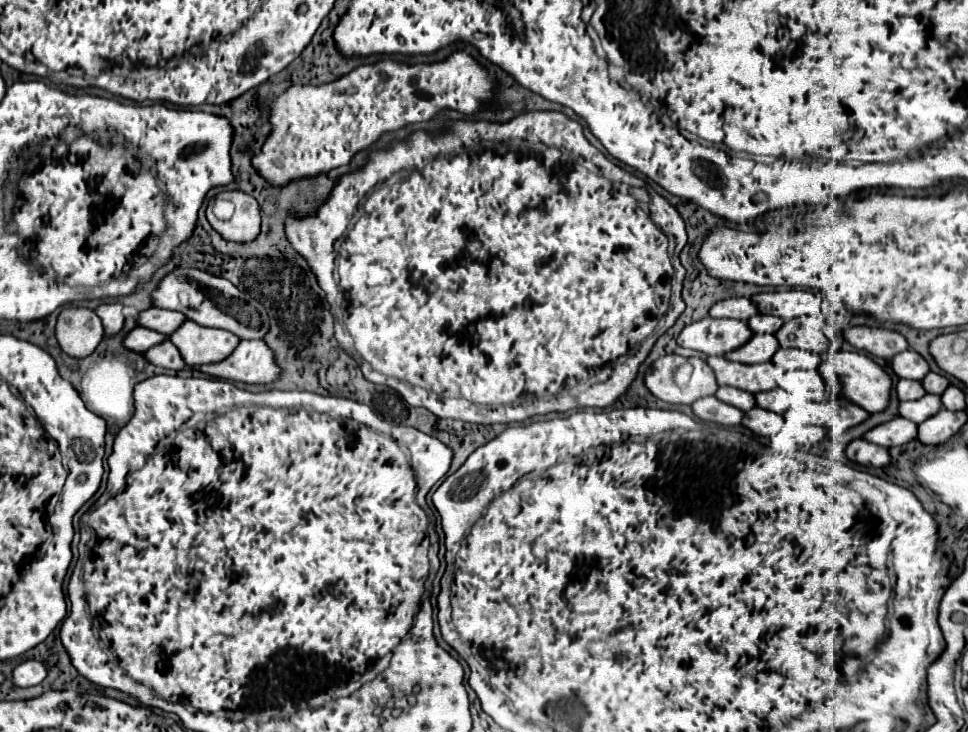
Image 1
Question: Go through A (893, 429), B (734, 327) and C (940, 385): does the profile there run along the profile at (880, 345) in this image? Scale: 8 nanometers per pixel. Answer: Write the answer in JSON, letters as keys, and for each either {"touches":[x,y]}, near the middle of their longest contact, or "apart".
{"A":"apart","B":"apart","C":"apart"}

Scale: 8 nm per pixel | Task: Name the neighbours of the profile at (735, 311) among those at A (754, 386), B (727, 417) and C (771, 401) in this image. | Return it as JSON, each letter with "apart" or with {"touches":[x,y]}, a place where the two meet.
{"A":"apart","B":"apart","C":"apart"}

